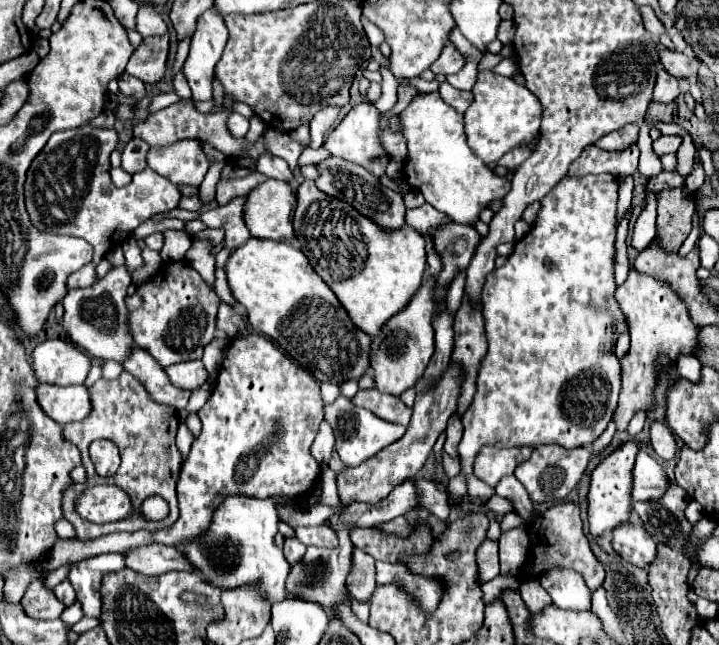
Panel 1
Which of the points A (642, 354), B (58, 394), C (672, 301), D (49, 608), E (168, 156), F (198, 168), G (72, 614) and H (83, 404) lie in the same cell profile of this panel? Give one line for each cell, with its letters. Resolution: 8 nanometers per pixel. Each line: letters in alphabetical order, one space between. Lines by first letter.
A C
B H
D
E F
G

